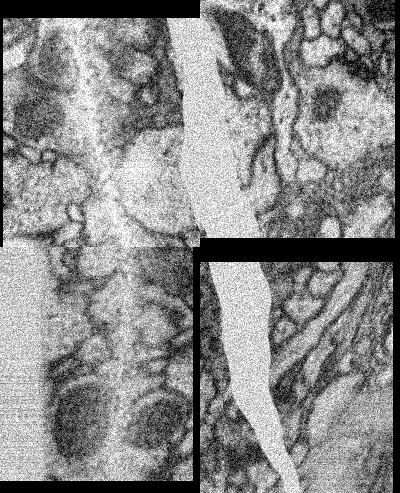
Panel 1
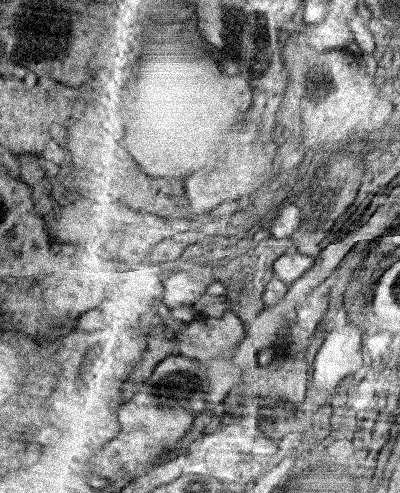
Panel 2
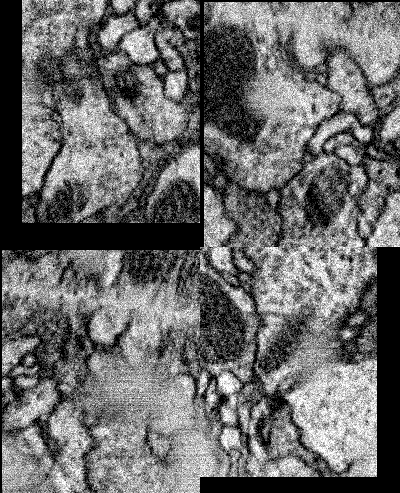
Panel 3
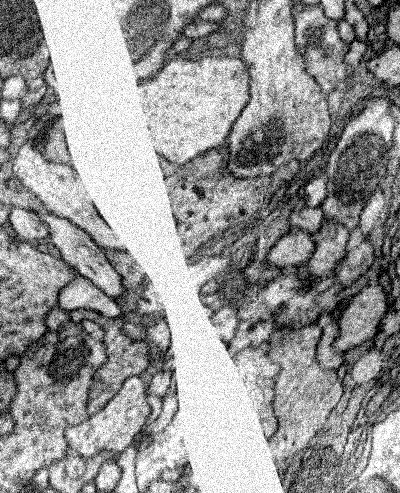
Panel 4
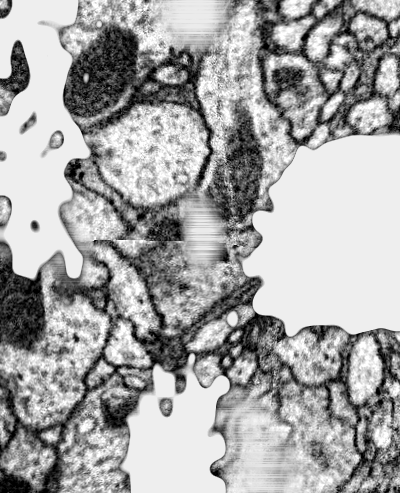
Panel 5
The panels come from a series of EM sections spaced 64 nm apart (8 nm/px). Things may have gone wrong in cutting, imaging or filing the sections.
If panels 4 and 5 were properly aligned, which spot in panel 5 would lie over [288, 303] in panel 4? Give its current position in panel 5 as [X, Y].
[300, 355]

